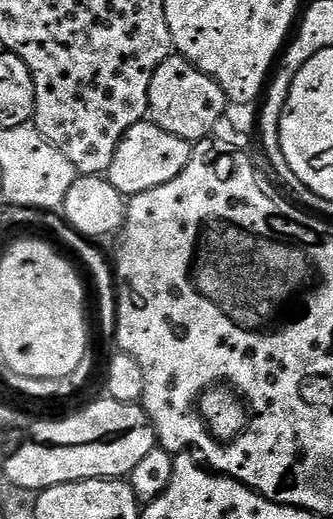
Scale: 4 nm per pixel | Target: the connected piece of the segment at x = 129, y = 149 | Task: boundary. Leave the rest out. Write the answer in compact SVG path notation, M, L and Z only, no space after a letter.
M144 121L133 125L123 135L117 145L117 153L113 153L113 165L105 172L105 178L111 182L124 197L140 195L149 189L157 189L157 185L165 185L185 169L191 160L192 144L181 137L173 137L173 133L165 133L157 124Z

